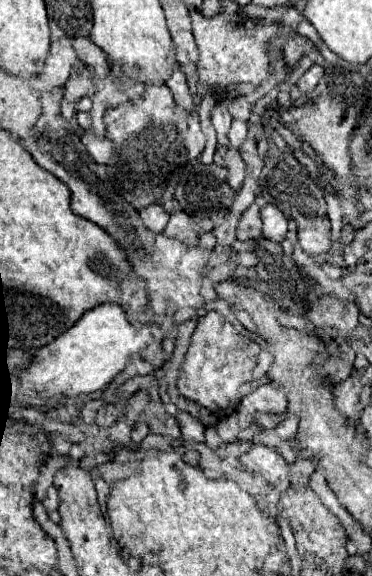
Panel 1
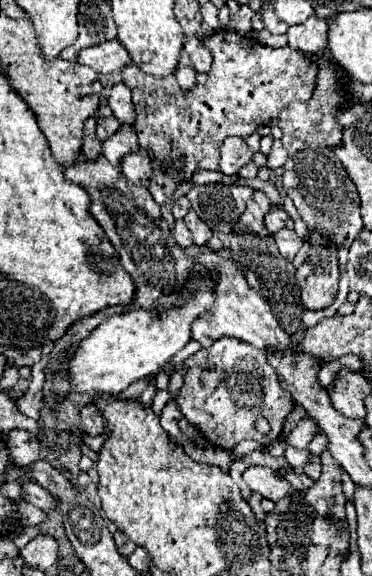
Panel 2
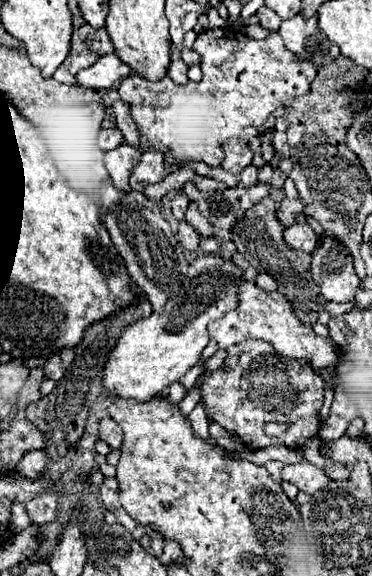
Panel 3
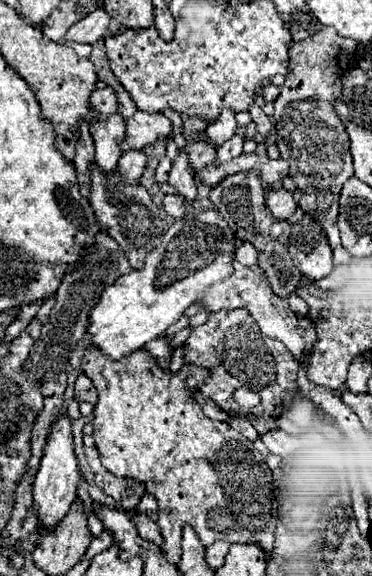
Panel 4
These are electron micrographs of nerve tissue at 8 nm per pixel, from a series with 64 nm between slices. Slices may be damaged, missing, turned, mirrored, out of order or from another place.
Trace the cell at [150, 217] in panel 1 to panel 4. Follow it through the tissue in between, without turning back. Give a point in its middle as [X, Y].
[173, 205]

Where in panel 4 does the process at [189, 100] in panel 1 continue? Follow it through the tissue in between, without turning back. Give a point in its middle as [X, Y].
[165, 24]

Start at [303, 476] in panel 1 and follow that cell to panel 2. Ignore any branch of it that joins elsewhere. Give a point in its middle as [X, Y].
[300, 481]

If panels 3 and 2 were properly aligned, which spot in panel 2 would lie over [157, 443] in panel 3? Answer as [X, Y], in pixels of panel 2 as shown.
[132, 434]

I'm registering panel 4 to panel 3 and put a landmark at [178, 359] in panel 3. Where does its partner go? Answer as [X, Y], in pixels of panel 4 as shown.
[152, 319]

